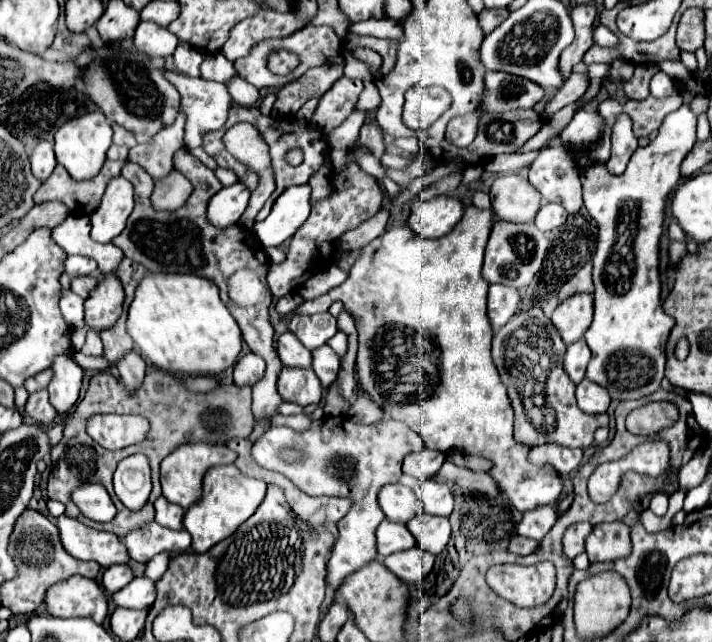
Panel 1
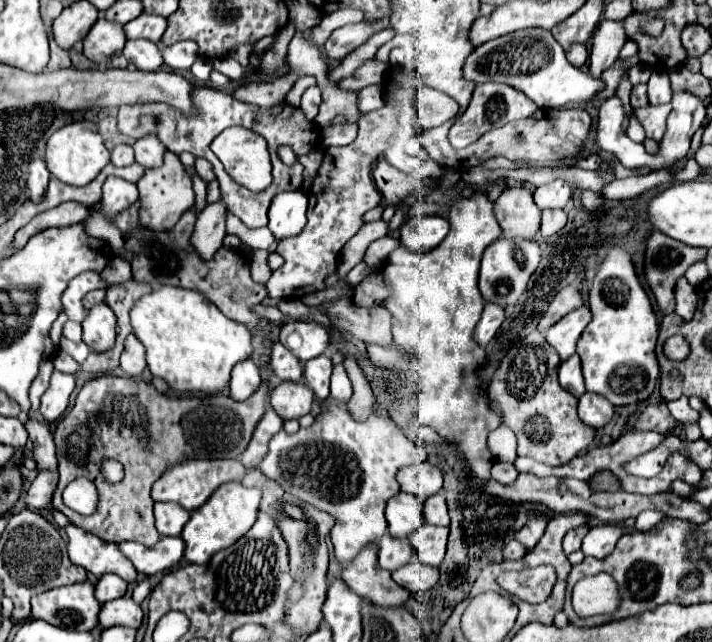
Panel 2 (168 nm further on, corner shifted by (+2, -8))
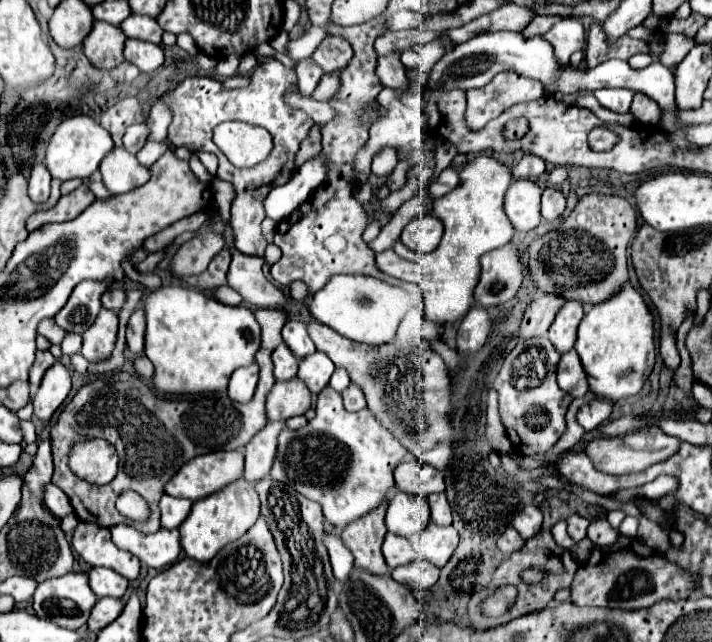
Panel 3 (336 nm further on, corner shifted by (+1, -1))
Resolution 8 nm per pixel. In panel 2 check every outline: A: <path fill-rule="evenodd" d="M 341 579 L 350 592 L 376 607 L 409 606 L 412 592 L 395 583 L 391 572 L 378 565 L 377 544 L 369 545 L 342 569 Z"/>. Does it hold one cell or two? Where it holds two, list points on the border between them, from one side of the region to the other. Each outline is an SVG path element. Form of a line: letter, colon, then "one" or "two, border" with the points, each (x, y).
A: one

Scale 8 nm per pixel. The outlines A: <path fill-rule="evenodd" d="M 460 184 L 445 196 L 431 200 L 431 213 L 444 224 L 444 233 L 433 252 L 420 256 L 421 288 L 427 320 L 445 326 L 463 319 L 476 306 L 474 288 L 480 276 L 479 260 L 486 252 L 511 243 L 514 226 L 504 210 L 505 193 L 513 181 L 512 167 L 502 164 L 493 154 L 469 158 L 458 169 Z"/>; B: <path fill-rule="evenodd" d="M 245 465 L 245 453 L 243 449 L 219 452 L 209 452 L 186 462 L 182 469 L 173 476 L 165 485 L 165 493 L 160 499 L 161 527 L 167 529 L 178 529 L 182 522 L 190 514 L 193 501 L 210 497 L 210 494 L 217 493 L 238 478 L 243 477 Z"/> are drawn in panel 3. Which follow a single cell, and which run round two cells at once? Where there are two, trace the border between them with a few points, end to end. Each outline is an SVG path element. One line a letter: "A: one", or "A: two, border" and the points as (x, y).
A: one
B: two, border (164, 493), (178, 497), (192, 501)

